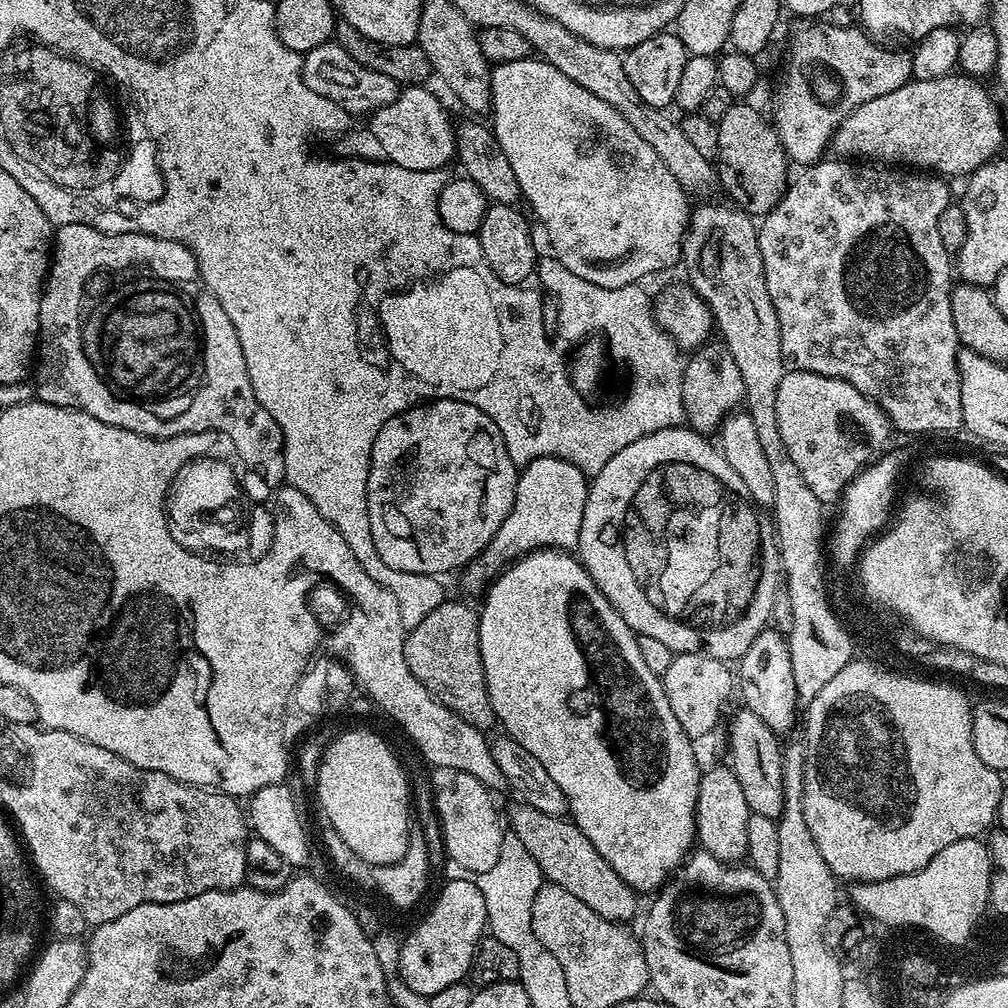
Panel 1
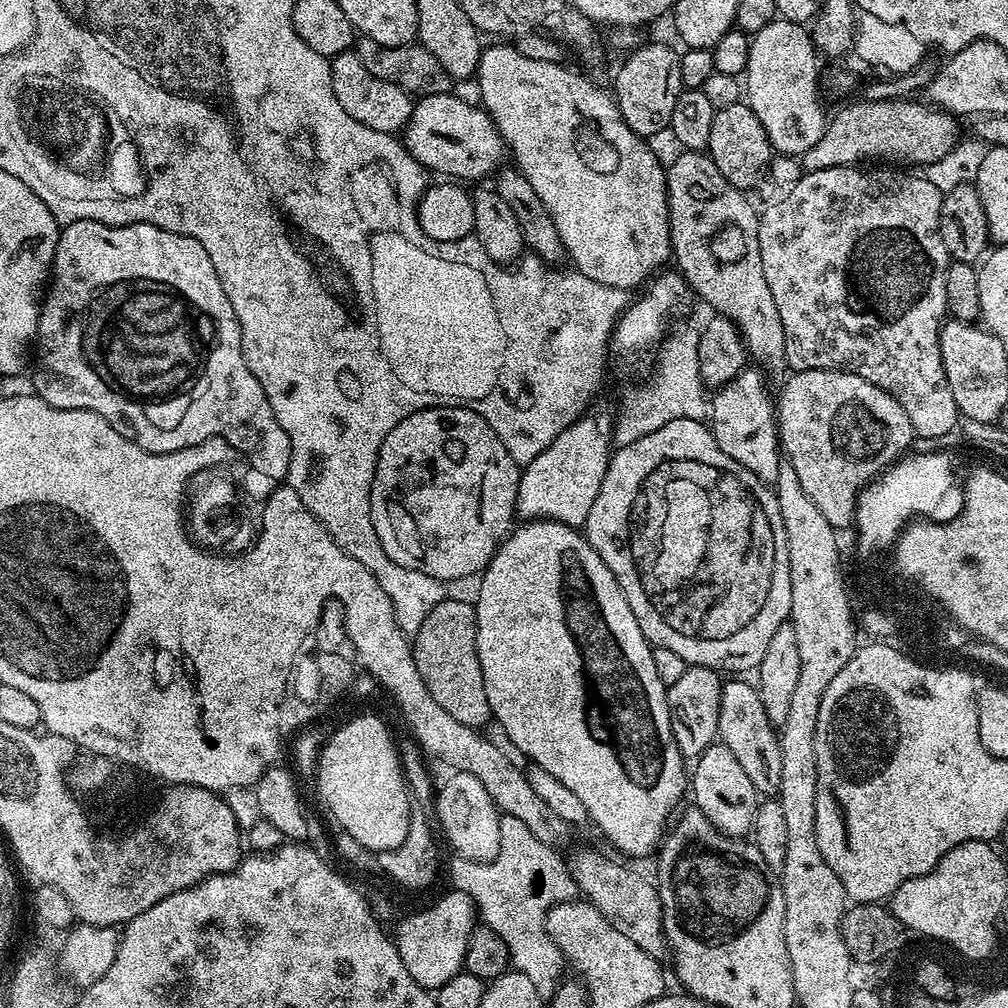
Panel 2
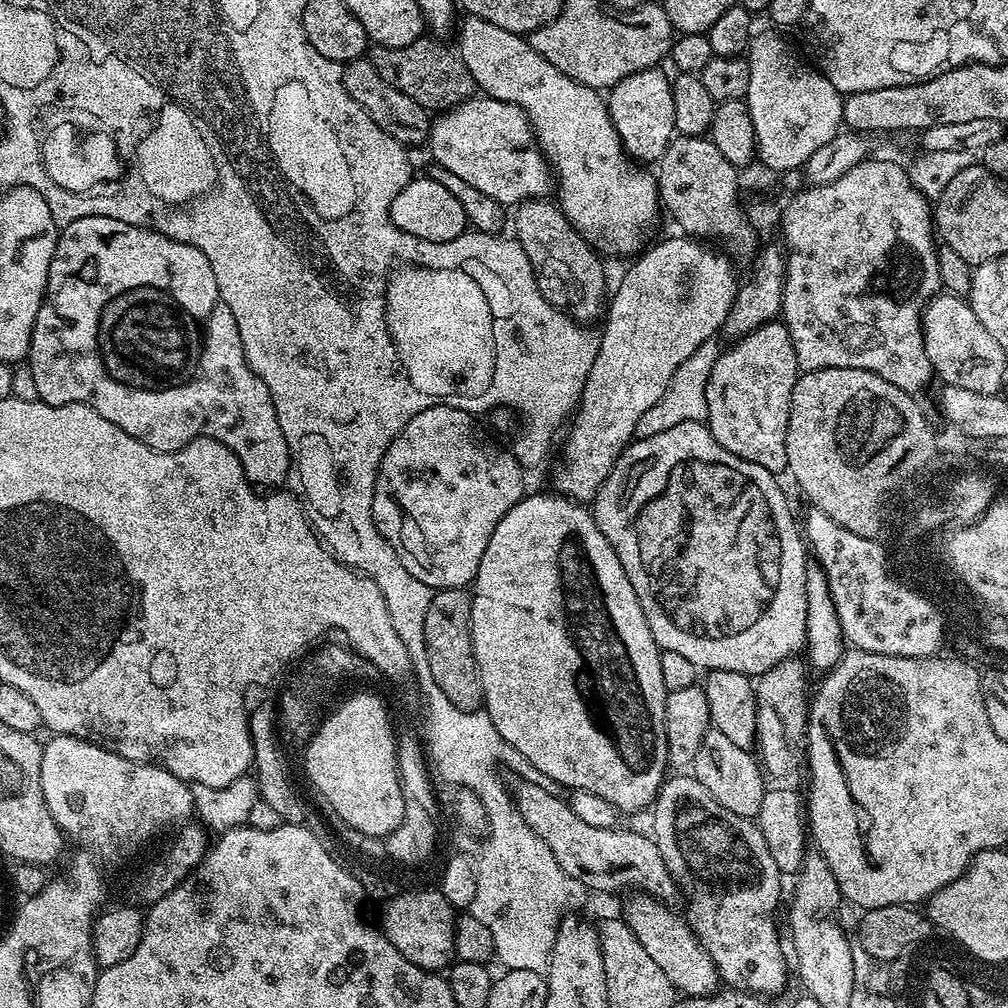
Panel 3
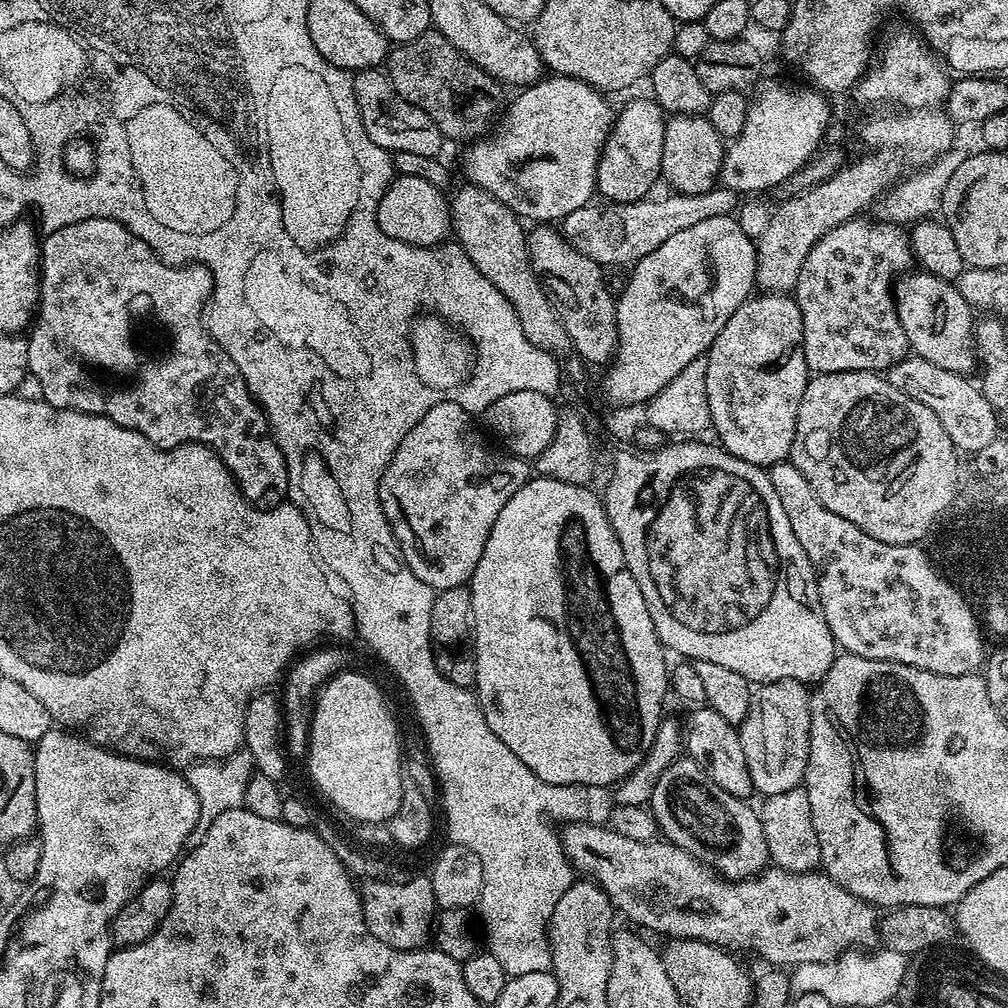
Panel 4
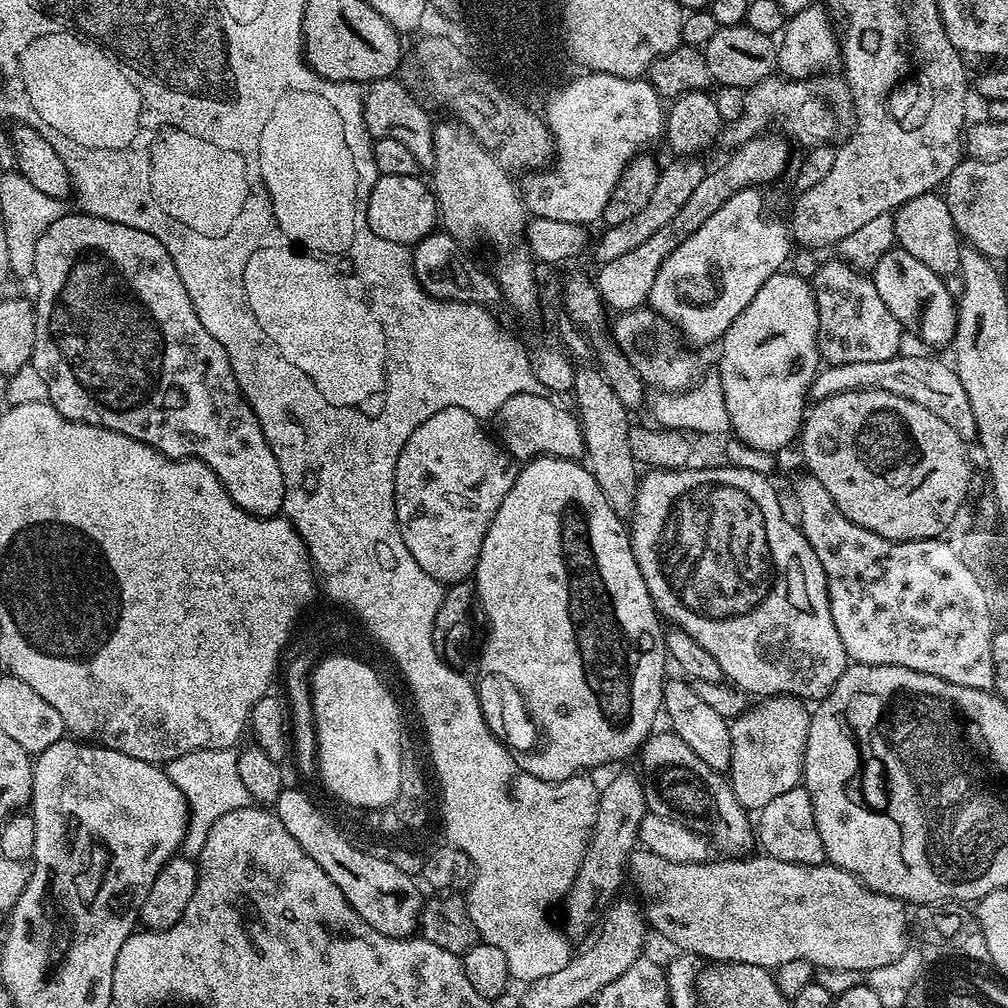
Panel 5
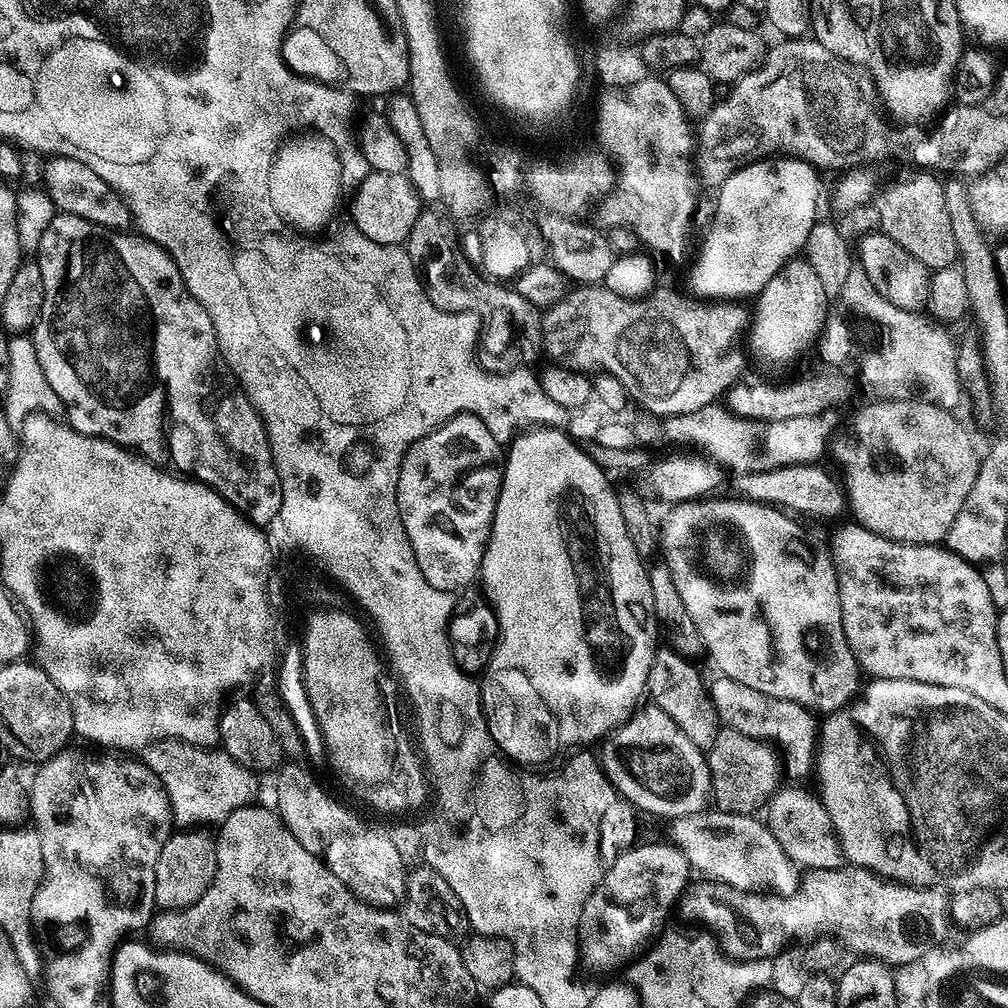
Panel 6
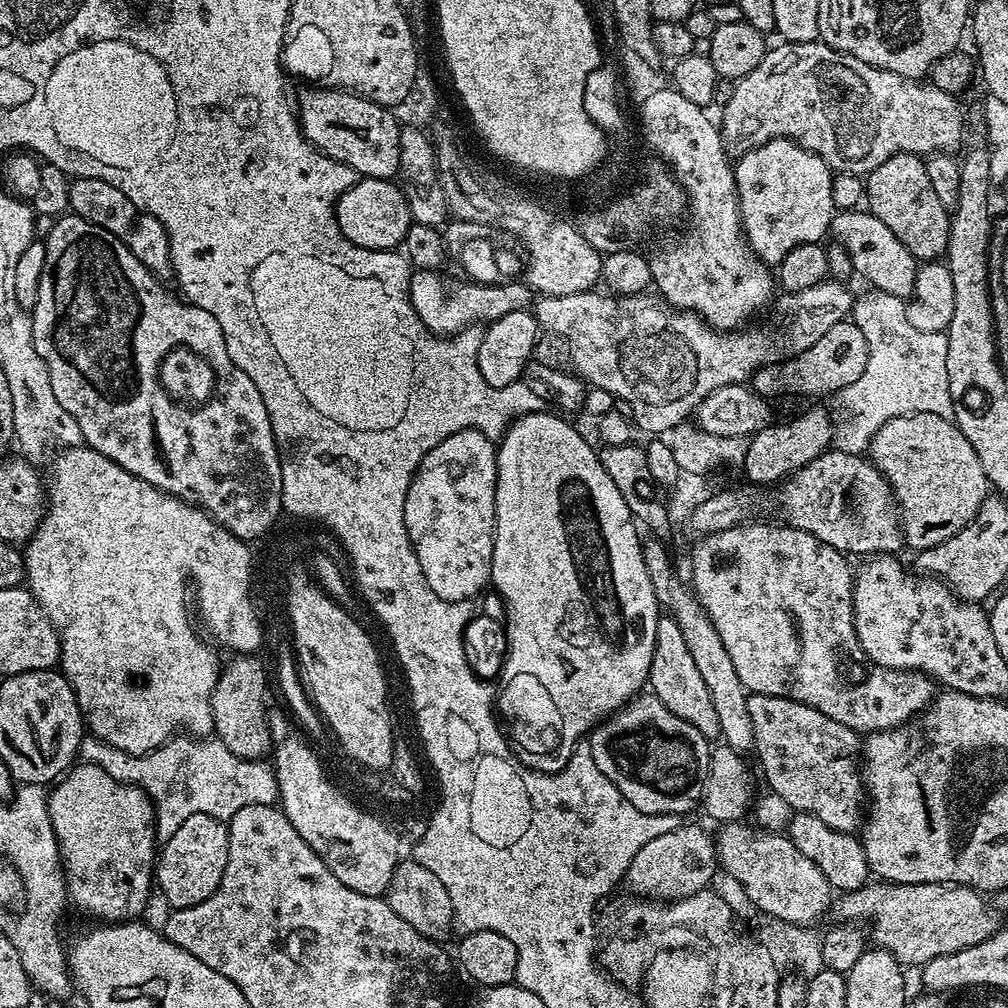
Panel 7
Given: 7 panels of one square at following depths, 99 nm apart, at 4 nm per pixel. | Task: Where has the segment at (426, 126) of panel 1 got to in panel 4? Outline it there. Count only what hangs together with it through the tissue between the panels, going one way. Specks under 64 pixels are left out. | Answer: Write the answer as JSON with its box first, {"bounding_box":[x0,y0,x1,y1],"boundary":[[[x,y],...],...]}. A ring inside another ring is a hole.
{"bounding_box":[464,74,614,222],"boundary":[[[552,74],[547,78],[525,87],[508,113],[503,113],[500,129],[471,141],[464,156],[465,177],[471,183],[485,188],[525,221],[536,220],[532,222],[559,222],[566,214],[574,214],[574,210],[590,203],[596,192],[596,167],[614,123],[614,108],[612,112],[609,97],[600,89],[569,76]]]}

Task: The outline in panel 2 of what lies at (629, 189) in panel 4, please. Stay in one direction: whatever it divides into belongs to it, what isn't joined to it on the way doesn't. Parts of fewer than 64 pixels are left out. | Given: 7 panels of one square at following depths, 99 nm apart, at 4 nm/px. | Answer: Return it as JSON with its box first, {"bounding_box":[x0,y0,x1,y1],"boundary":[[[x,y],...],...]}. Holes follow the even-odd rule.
{"bounding_box":[614,44,685,138],"boundary":[[[644,44],[621,62],[616,72],[614,99],[620,117],[634,134],[652,138],[655,132],[668,128],[670,114],[674,114],[674,102],[678,102],[685,89],[680,58],[681,53],[675,52],[668,44]]]}

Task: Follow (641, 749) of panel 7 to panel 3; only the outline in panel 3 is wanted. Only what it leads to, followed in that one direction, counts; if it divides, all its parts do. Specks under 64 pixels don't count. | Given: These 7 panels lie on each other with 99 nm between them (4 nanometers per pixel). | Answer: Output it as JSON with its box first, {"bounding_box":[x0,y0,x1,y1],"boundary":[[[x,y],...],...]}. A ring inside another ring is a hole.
{"bounding_box":[650,775,790,998],"boundary":[[[672,775],[665,779],[651,805],[650,835],[656,841],[658,854],[662,854],[662,862],[666,862],[666,870],[670,870],[679,895],[682,900],[684,896],[688,903],[688,929],[696,936],[706,954],[710,954],[716,973],[729,989],[772,998],[775,992],[783,990],[788,972],[790,976],[790,964],[784,961],[786,948],[780,945],[780,934],[772,917],[780,904],[782,873],[778,866],[774,866],[770,846],[766,846],[766,838],[762,838],[762,830],[755,819],[734,814],[726,810],[726,806],[718,806],[718,802],[714,802],[714,794],[710,794],[710,790],[706,790],[695,775]]]}

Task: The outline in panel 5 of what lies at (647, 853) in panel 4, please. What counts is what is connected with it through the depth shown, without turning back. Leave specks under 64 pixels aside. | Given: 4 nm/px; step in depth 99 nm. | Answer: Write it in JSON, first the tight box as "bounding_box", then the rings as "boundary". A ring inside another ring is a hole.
{"bounding_box":[626,850,910,974],"boundary":[[[636,850],[628,861],[626,872],[636,887],[635,895],[642,901],[644,918],[651,931],[653,928],[684,954],[700,956],[706,962],[775,970],[782,962],[801,960],[810,962],[816,970],[867,974],[894,962],[910,947],[910,912],[908,914],[905,901],[870,890],[856,876],[827,862],[806,866],[782,862],[767,854],[756,855],[687,864],[666,862],[666,858],[658,858],[658,854]]]}

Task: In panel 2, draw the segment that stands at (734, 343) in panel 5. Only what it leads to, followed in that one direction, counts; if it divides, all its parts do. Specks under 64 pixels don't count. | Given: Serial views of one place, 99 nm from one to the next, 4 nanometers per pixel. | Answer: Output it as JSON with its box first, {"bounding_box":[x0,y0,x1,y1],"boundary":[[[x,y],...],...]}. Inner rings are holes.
{"bounding_box":[710,366,782,485],"boundary":[[[746,366],[730,382],[715,389],[710,400],[710,427],[718,446],[738,466],[746,466],[763,484],[775,485],[782,459],[780,431],[776,429],[776,406],[768,393],[765,373],[756,366]]]}

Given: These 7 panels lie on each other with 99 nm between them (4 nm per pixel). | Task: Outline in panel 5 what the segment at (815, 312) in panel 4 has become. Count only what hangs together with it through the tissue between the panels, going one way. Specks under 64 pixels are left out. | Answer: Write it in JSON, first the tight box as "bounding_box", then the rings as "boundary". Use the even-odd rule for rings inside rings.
{"bounding_box":[811,258,902,365],"boundary":[[[833,258],[828,260],[816,272],[816,277],[811,277],[812,293],[816,295],[816,305],[818,306],[818,346],[820,347],[820,358],[825,365],[845,364],[846,362],[886,362],[886,358],[894,358],[900,355],[900,338],[902,329],[898,318],[894,318],[894,314],[890,314],[890,310],[886,310],[886,302],[882,302],[882,298],[878,298],[878,290],[874,286],[874,282],[863,272],[857,272],[852,265],[847,264],[845,260]]]}

